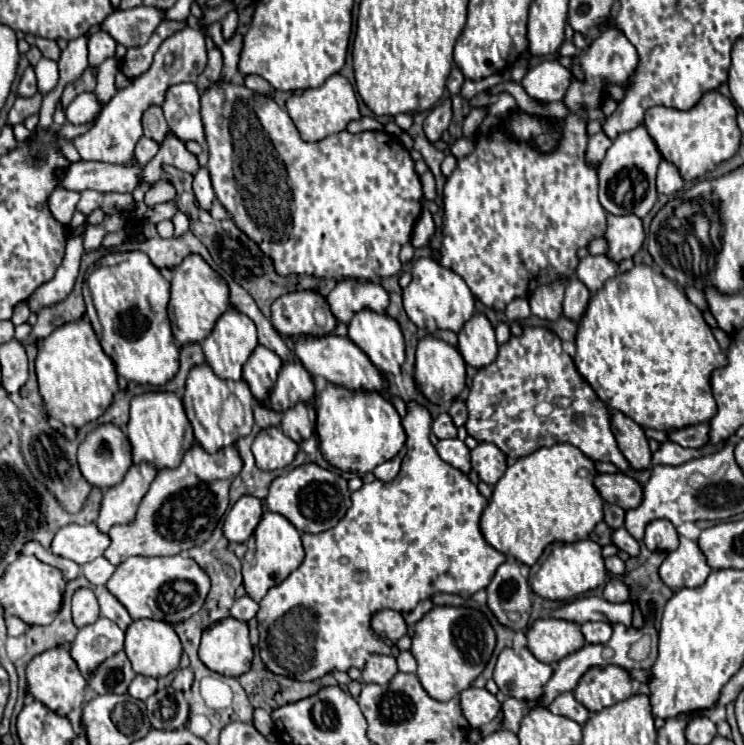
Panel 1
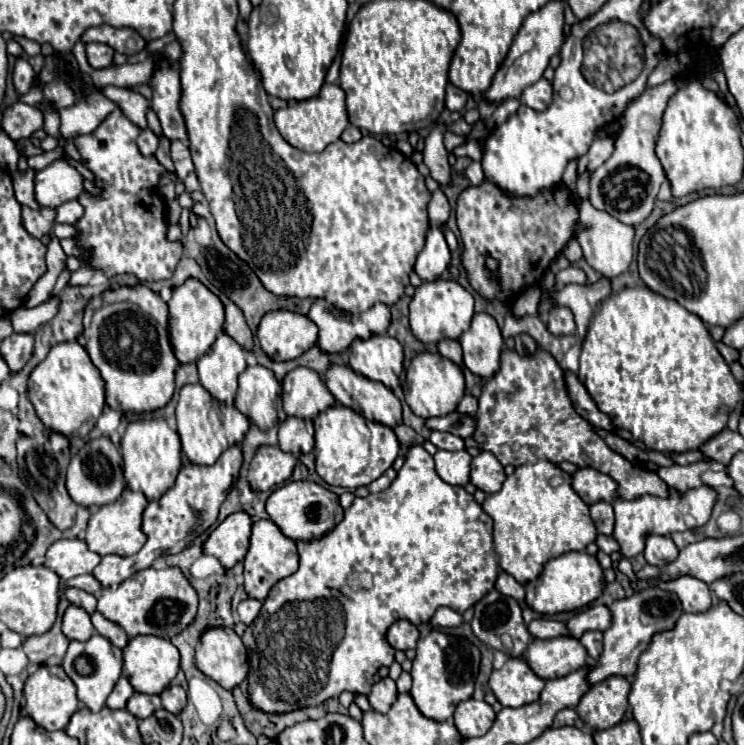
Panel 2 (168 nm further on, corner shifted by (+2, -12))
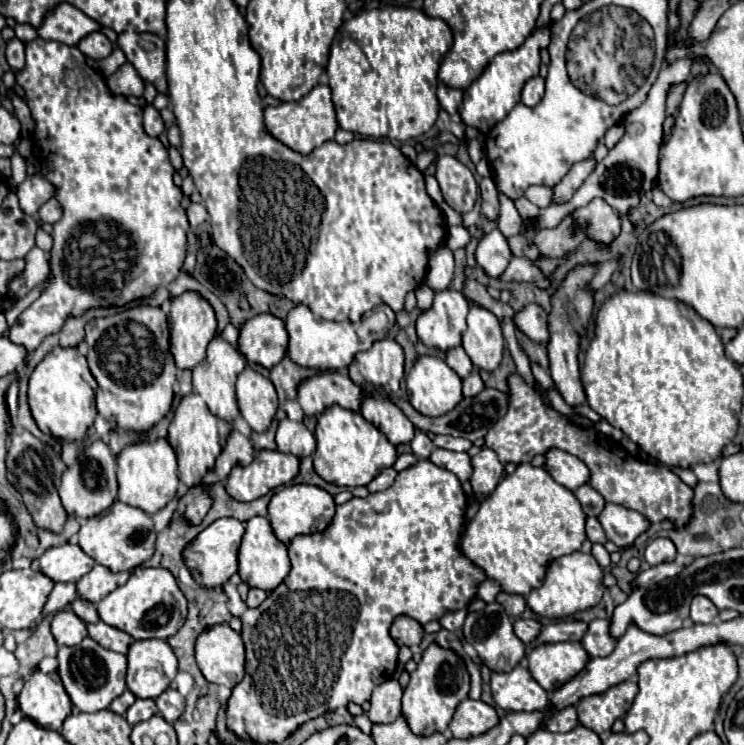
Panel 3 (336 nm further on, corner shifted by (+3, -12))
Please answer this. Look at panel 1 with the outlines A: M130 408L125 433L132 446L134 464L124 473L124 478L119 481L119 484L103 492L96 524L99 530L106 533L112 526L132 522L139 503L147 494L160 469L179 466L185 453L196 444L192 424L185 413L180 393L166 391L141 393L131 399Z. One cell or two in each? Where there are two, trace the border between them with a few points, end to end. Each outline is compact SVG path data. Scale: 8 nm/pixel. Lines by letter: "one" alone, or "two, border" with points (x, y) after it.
A: two, border (134, 463), (152, 461), (159, 469)

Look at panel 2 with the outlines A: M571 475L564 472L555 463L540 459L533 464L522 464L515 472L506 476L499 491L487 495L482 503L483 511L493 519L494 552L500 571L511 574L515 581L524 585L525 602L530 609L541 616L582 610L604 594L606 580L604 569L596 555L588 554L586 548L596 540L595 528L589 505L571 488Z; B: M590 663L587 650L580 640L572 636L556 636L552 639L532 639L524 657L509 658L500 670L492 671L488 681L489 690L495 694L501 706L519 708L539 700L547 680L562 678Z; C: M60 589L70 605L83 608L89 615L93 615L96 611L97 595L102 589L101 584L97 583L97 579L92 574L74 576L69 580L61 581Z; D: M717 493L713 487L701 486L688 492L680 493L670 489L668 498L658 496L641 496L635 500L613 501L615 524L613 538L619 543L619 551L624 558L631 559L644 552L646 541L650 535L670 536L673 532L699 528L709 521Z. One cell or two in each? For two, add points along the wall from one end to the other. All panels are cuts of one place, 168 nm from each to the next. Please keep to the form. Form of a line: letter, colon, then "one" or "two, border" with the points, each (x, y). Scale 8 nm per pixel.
A: two, border (585, 551), (567, 551), (549, 559), (539, 574), (524, 585)
B: two, border (524, 658), (526, 663), (540, 677), (546, 680)
C: two, border (62, 592), (69, 587), (77, 587), (96, 596)
D: one

